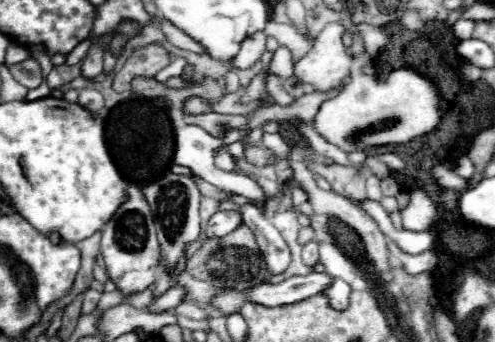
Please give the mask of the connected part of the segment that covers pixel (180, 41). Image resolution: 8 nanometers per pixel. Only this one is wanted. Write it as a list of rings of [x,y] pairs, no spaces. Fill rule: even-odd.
[[[159,21],[159,27],[161,27],[161,31],[165,33],[165,37],[167,37],[167,41],[171,45],[175,45],[179,49],[185,49],[185,51],[193,51],[193,53],[201,53],[203,51],[203,47],[197,41],[193,41],[191,37],[187,37],[183,31],[179,31],[169,21]]]

